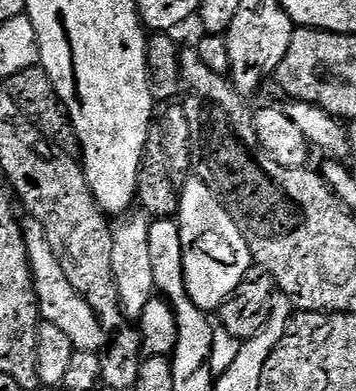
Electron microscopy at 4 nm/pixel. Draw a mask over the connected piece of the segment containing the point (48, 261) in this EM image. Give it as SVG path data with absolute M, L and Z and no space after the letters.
M35 218L28 220L24 224L26 249L30 255L30 272L34 275L34 292L38 295L38 310L41 319L47 324L57 326L72 342L75 352L101 353L107 336L101 329L94 308L68 282L67 275L64 274L63 267L56 260L56 255L48 244L48 238L45 236L40 222Z

